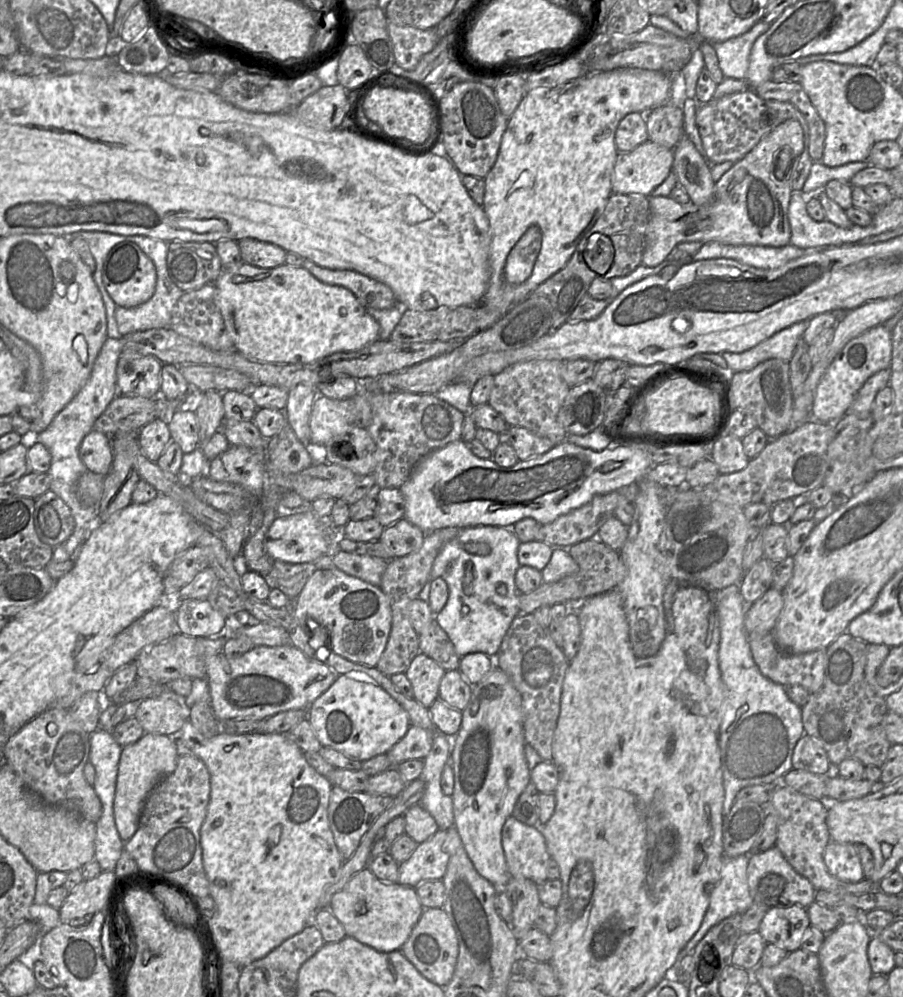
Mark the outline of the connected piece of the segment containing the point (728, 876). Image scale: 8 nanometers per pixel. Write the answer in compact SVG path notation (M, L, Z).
M741 855L738 857L730 858L725 857L721 868L720 880L714 886L709 894L709 906L703 917L701 925L694 936L688 941L685 947L679 952L676 962L674 965L667 970L665 978L669 980L676 980L676 970L682 959L692 954L695 946L698 942L706 935L706 933L715 925L720 923L722 920L736 915L745 913L753 905L753 899L749 892L747 882L747 866L748 866L749 855Z

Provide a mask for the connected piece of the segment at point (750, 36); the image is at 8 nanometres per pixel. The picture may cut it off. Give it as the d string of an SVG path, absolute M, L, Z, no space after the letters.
M759 20L750 30L740 36L712 43L725 78L745 80L753 44L769 29L770 25Z

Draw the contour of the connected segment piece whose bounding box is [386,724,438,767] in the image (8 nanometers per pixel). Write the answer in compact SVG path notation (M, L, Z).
M410 725L405 736L400 739L386 754L393 767L410 759L424 759L430 752L435 733L415 725Z

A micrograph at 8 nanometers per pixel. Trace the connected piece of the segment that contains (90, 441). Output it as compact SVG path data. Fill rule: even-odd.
M91 430L79 446L79 457L88 471L107 475L113 462L111 438Z

